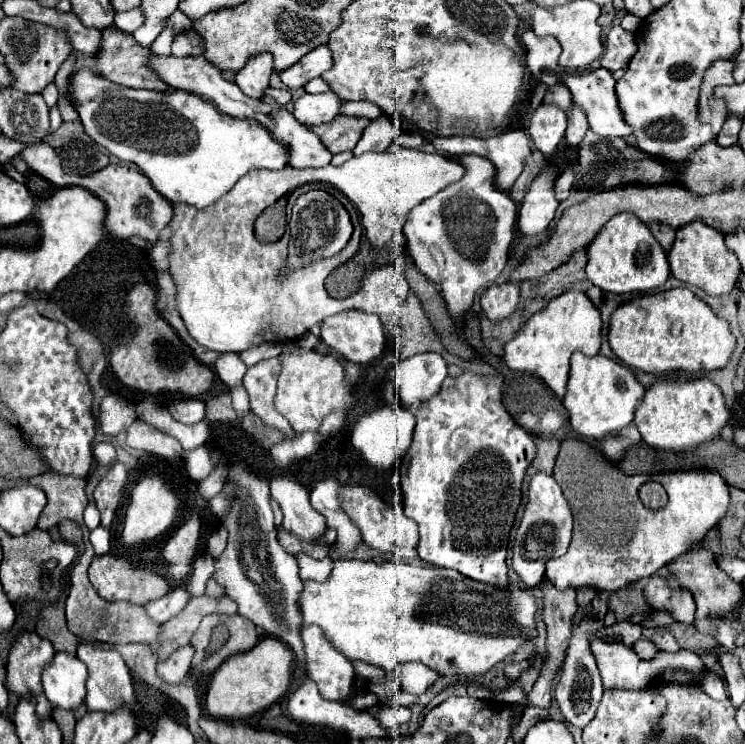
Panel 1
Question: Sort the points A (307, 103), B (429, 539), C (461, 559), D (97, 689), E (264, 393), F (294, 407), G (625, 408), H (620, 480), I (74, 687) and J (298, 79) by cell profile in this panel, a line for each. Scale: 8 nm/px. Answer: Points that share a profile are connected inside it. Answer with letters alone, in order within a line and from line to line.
A
B C
D
E
F
G
H
I
J

